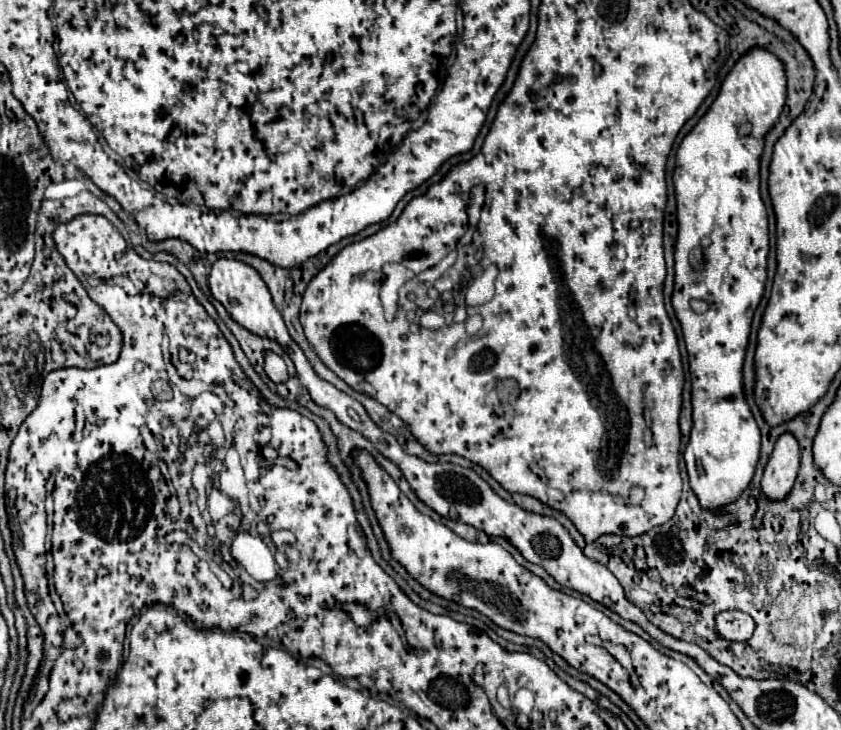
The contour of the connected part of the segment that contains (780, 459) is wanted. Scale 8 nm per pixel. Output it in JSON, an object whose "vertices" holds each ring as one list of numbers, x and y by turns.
{"vertices":[[783,433,775,443,761,481,761,489,769,501,783,501,791,493,799,471,799,457,797,439,791,433]]}

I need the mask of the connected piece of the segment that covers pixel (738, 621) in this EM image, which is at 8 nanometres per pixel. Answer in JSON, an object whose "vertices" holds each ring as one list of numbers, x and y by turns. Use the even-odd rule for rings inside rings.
{"vertices":[[723,611,715,619,717,631,729,641,747,641,755,631,755,621,743,611]]}

